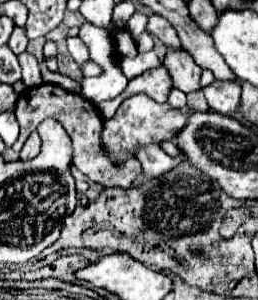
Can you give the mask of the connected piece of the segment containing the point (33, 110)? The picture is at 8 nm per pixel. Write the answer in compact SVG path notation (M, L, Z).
M38 85L38 87L32 87L32 89L26 89L18 103L16 103L16 119L20 123L20 137L18 137L18 145L24 145L24 141L28 139L28 135L32 131L36 131L36 127L52 117L56 121L62 123L62 127L66 129L66 133L70 135L72 139L72 165L84 173L90 181L102 185L102 187L122 187L122 189L128 189L132 185L132 181L142 173L142 165L138 159L128 159L126 161L126 167L114 167L110 163L110 159L106 159L106 155L102 155L102 149L100 149L100 133L102 133L102 117L96 109L94 103L90 103L88 99L84 99L82 95L78 93L70 93L58 85Z

